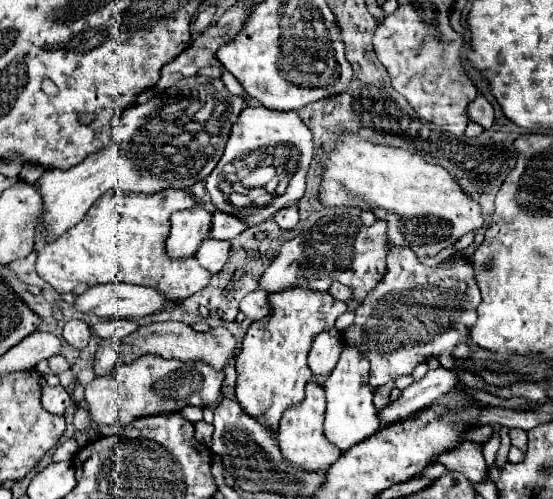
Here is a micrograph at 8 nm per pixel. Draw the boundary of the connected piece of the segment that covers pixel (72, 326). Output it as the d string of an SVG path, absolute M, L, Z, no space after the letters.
M70 320L66 322L64 326L64 340L78 348L78 350L84 350L88 346L88 340L90 340L90 326L88 322L84 320Z

